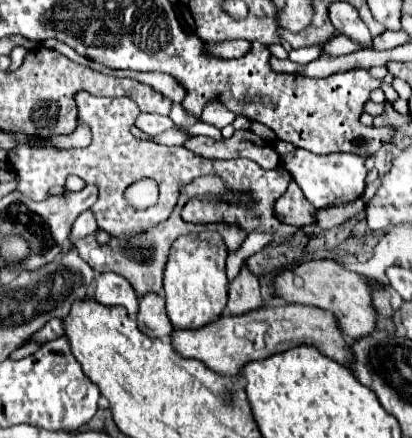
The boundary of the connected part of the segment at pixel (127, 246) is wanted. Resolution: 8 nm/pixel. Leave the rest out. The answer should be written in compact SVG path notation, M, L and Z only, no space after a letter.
M199 177L197 181L191 181L189 185L185 185L185 189L181 189L179 203L173 209L173 213L177 213L177 229L173 229L173 217L169 217L161 225L155 225L153 229L149 229L149 233L143 233L141 237L133 237L133 241L117 241L117 239L111 239L107 245L99 245L95 241L95 235L87 235L87 237L83 237L83 239L79 239L75 243L75 249L77 249L79 257L93 271L97 271L97 273L113 271L113 273L125 277L131 283L131 287L135 289L137 297L143 297L147 293L161 293L161 289L163 289L163 269L165 269L165 263L167 263L167 257L169 257L171 243L177 237L187 235L187 233L199 233L199 231L217 231L217 233L221 233L221 237L223 237L223 241L225 241L225 245L227 245L229 251L237 249L245 241L245 233L241 233L241 229L237 229L237 225L225 225L225 223L193 225L193 223L185 223L181 219L181 209L183 209L183 205L189 199L193 199L199 193L221 193L221 191L223 191L223 187L221 187L221 183L215 177Z

